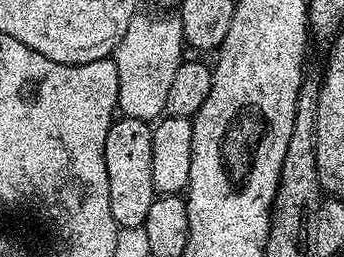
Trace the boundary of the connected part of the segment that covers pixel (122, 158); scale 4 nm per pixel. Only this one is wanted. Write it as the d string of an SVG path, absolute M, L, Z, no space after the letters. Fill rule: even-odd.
M119 117L105 137L105 173L109 173L109 210L120 227L141 227L149 205L157 198L153 185L152 124L145 119Z

